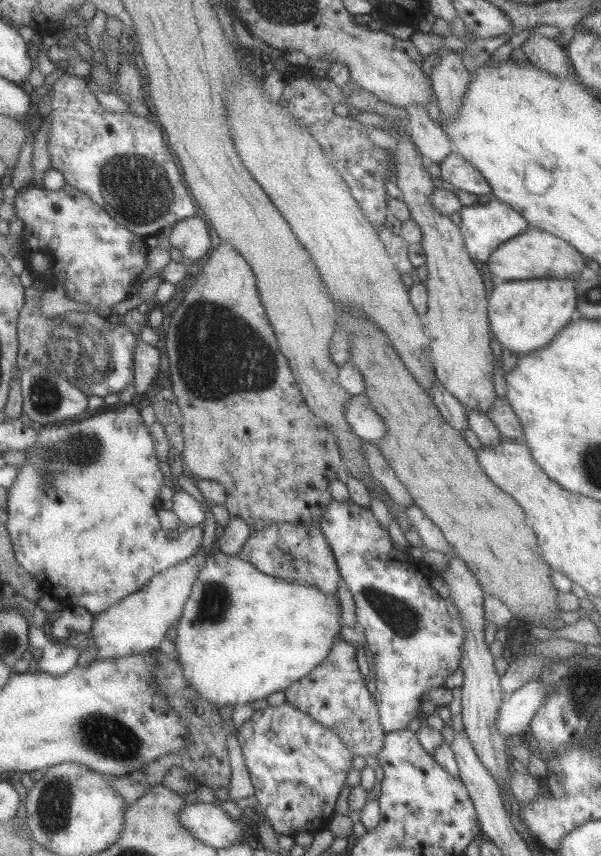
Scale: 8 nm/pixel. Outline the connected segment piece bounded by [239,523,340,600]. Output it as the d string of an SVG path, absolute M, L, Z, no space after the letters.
M271 523L263 530L253 531L239 556L251 561L261 572L288 581L299 581L335 597L337 572L330 545L318 525L305 528L300 524Z

